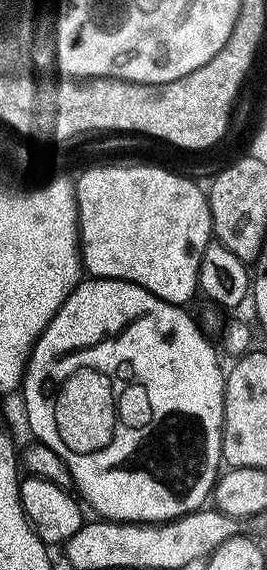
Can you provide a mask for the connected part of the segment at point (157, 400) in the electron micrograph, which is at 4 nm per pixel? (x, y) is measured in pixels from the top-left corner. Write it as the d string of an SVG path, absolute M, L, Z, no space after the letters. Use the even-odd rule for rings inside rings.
M88 277L88 278L87 278L87 279L86 279L86 280L83 280L83 281L80 281L80 283L79 283L79 285L78 285L78 286L76 286L76 288L75 288L75 290L74 290L74 292L73 292L73 293L72 293L72 294L71 294L71 295L70 295L70 296L68 296L68 297L67 297L67 299L66 299L66 300L65 300L65 304L61 304L61 308L60 308L60 309L59 309L59 311L58 311L58 312L57 312L57 316L53 316L53 320L52 320L52 321L51 321L51 323L50 323L50 324L49 324L49 325L47 325L47 327L46 327L46 328L45 328L45 332L44 332L44 333L43 333L43 335L41 335L41 336L40 336L40 338L39 338L39 339L38 339L38 340L37 340L37 341L36 341L36 342L35 342L35 346L34 346L34 348L32 348L32 350L31 350L31 359L29 359L29 360L28 360L28 361L27 361L27 370L26 370L26 372L24 372L24 373L23 373L23 385L22 385L22 387L21 387L21 395L22 395L22 394L23 394L23 410L24 410L24 412L25 412L25 413L27 413L27 426L28 426L28 428L29 428L29 429L31 429L31 430L32 430L32 432L33 432L33 433L35 433L35 435L34 435L34 437L35 437L35 438L36 438L36 439L38 439L38 441L41 441L41 442L44 442L44 444L45 444L45 445L47 445L47 446L48 446L48 447L49 447L49 448L53 448L53 452L57 452L57 456L61 456L61 460L62 460L62 461L63 461L63 463L64 463L64 464L66 464L66 465L67 465L67 467L68 467L68 468L69 468L69 472L70 472L70 473L71 473L71 481L72 481L72 483L73 483L73 486L74 486L74 489L75 489L75 490L76 490L76 491L77 491L77 494L78 494L78 497L79 497L79 498L80 498L80 499L82 499L82 501L83 501L83 502L84 502L84 503L86 503L86 505L87 505L87 506L88 506L88 507L90 507L90 506L89 506L89 505L91 505L91 506L92 506L92 508L93 508L93 509L95 509L95 510L96 510L96 512L97 512L97 513L99 513L99 514L96 514L96 515L98 515L98 517L99 517L99 518L100 518L100 519L103 519L103 520L106 520L106 521L109 521L109 522L128 522L128 523L164 523L164 522L173 522L173 521L175 521L175 520L176 520L176 519L179 519L179 518L181 518L181 517L185 517L185 515L186 515L186 514L191 514L191 513L193 513L193 512L195 512L195 511L196 511L196 510L201 510L201 509L204 509L204 507L206 507L206 506L207 506L207 505L208 505L208 502L209 502L209 499L210 499L210 498L211 498L211 497L212 497L212 494L213 494L213 491L214 491L214 488L215 488L215 484L216 484L216 481L217 481L217 479L218 479L218 477L219 477L219 475L220 475L220 473L221 473L221 463L222 463L222 462L223 462L223 383L224 383L224 381L225 381L225 370L224 370L224 367L222 367L222 368L221 368L221 367L219 367L219 358L220 358L220 355L219 355L219 354L218 354L218 353L217 353L217 350L216 350L216 354L217 354L217 355L215 355L215 350L214 350L214 348L213 348L213 347L211 347L211 342L210 342L210 340L209 340L209 339L207 339L207 338L206 338L206 336L205 336L205 335L203 335L203 330L202 330L202 328L201 328L201 327L199 327L199 326L198 326L198 324L197 324L197 323L195 323L195 322L194 322L194 320L193 320L193 319L191 319L191 318L190 318L190 316L189 316L189 315L187 315L187 314L186 314L186 313L187 313L187 312L188 312L188 311L187 311L187 310L186 310L186 309L184 309L184 307L182 307L182 306L174 306L174 305L173 305L173 304L169 304L169 303L168 303L168 302L166 302L166 301L165 301L165 300L161 300L161 299L160 299L160 298L158 298L158 297L157 297L157 296L153 296L153 292L149 292L149 291L148 291L148 290L146 290L146 289L145 289L145 288L141 288L141 287L140 287L140 286L138 286L138 285L137 285L137 284L133 284L133 283L132 283L132 282L126 282L126 281L125 281L125 280L117 280L117 279L116 279L116 278L93 278L93 277ZM93 348L95 348L95 350L96 350L96 352L95 352L95 353L93 353L93 354L75 354L75 352L79 352L79 351L81 351L81 350L91 350L91 349L93 349Z

